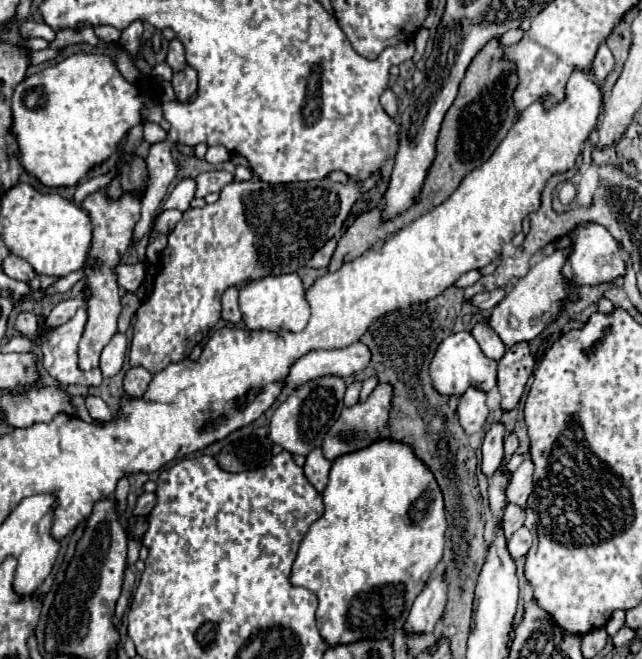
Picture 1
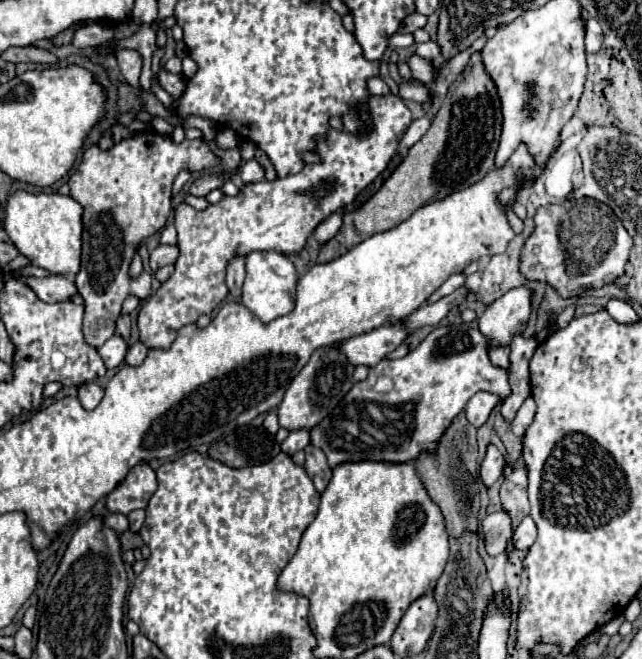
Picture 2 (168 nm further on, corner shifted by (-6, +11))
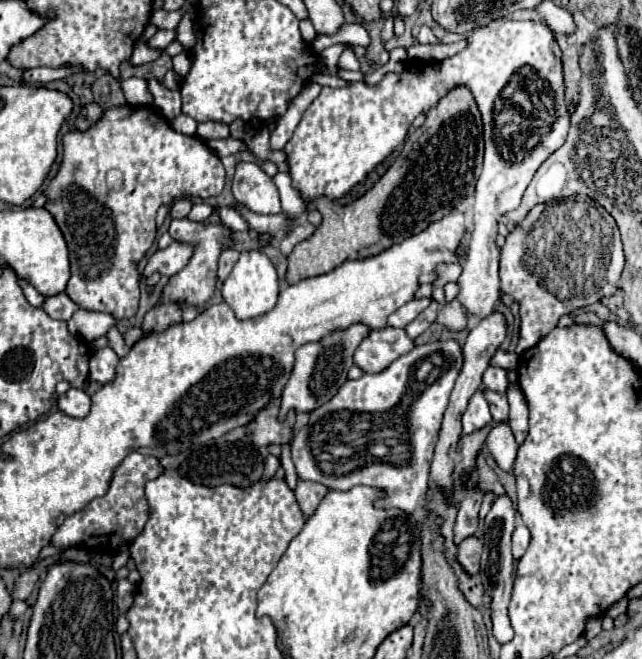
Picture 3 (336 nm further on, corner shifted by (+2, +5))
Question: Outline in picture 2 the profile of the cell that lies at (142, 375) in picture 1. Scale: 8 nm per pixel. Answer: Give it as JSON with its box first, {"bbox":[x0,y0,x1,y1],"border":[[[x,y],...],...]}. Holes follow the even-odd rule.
{"bbox":[125,343,149,367],"border":[[[135,343],[133,347],[127,349],[127,357],[125,357],[125,361],[127,361],[127,365],[137,367],[137,365],[141,365],[141,363],[145,361],[147,353],[149,353],[149,349],[147,349],[143,343]]]}

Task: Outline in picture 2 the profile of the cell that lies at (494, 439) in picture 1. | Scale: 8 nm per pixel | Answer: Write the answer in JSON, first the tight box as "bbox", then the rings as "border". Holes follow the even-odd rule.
{"bbox":[481,443,505,487],"border":[[[491,443],[491,445],[487,447],[487,455],[485,455],[483,463],[481,463],[481,479],[483,479],[483,483],[485,483],[487,487],[491,487],[491,485],[499,479],[499,475],[503,473],[503,465],[505,465],[505,457],[503,457],[501,451]]]}

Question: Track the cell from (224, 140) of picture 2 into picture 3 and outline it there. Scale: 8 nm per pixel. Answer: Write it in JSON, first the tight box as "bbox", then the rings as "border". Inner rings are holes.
{"bbox":[197,121,229,139],"border":[[[203,121],[197,125],[197,135],[205,139],[223,139],[229,137],[229,125],[223,121]]]}

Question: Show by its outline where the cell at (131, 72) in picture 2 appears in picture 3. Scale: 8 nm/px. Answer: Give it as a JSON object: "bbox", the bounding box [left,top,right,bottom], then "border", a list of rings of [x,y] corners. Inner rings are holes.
{"bbox":[131,41,163,65],"border":[[[139,41],[135,45],[135,51],[133,51],[133,57],[131,57],[131,63],[133,65],[143,65],[143,63],[151,63],[155,61],[163,51],[161,49],[151,49],[145,41]]]}

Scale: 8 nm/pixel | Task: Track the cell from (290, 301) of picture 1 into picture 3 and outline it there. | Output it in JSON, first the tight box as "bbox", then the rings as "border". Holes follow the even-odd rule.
{"bbox":[221,249,279,319],"border":[[[259,249],[243,251],[239,261],[235,263],[235,267],[231,269],[229,277],[223,281],[221,295],[239,319],[253,319],[253,317],[259,317],[259,315],[271,311],[277,303],[279,281],[277,281],[277,271],[275,271],[273,263],[269,261],[269,257]]]}

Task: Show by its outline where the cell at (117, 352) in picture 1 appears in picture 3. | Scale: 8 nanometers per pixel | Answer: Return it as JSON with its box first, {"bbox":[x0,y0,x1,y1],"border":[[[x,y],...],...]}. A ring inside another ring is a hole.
{"bbox":[89,347,119,385],"border":[[[105,347],[91,355],[89,363],[89,379],[97,381],[99,385],[107,385],[115,379],[115,367],[119,363],[119,357],[113,349]]]}

